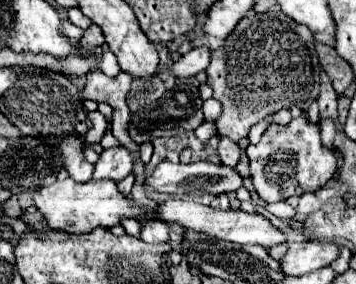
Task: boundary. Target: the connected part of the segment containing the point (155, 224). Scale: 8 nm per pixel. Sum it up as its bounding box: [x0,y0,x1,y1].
[141,220,171,244]

